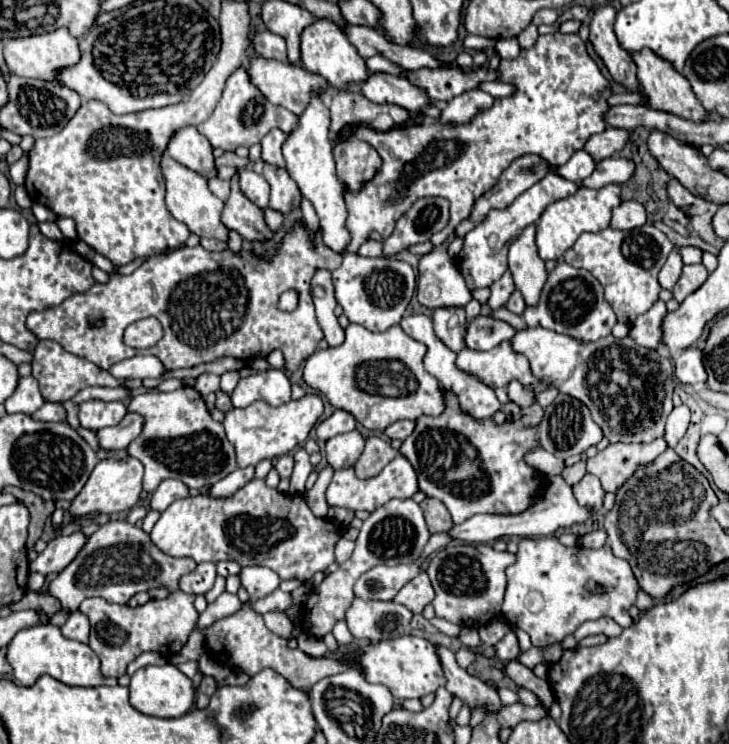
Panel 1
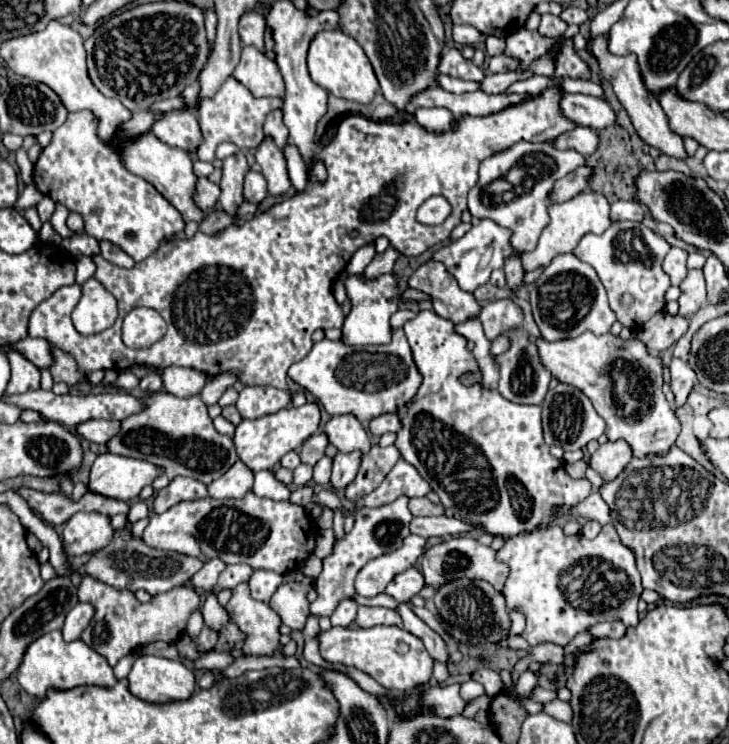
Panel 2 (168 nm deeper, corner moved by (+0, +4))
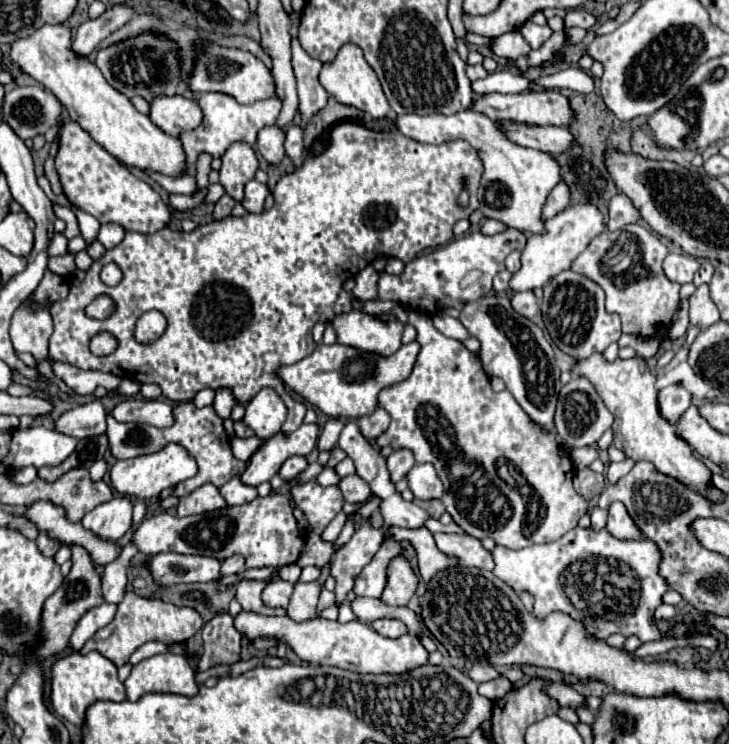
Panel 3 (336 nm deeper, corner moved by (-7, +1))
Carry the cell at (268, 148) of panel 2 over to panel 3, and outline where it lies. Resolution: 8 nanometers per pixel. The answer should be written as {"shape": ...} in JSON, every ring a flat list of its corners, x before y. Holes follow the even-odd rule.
{"shape":[[276,124,264,126,258,132,256,150,264,156,266,162,278,164,284,158,284,130,278,128]]}

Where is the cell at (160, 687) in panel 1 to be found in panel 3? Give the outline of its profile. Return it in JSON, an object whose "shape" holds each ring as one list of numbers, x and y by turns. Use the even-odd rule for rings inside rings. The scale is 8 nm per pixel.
{"shape":[[156,654,142,660,132,668,132,674,124,682,126,698,130,702,140,700,148,692,170,692,182,696,196,696,198,684,194,682,194,670,186,656]]}

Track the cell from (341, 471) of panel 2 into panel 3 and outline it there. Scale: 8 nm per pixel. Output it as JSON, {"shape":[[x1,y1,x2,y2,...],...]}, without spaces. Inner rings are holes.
{"shape":[[346,476,340,482,340,490,344,494,344,500,350,504,362,504,372,496,372,490,368,488,368,484,360,478,360,476]]}

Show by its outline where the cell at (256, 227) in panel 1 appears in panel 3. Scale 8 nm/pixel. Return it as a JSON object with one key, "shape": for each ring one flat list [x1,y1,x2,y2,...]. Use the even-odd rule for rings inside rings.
{"shape":[[234,142,222,156,220,182,224,190,234,200,240,202,244,198,246,182,254,178,256,170,258,170,258,158,254,148,246,142]]}

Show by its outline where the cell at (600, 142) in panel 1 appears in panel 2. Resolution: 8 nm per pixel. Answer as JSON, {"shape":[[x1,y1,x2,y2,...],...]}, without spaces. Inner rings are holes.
{"shape":[[577,127,573,133,565,133,561,141,557,141,559,149,575,149,583,155,593,155,599,147,599,133,591,127]]}

